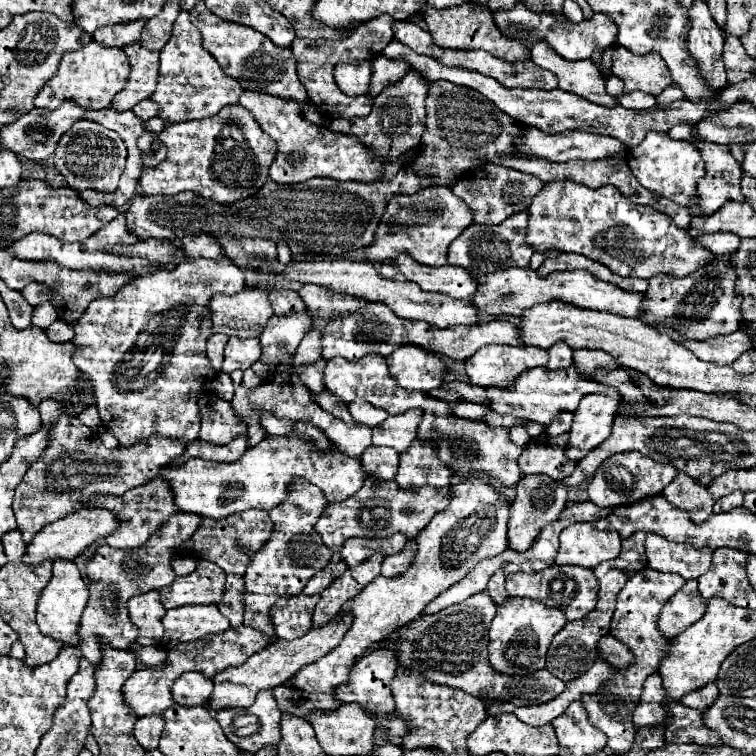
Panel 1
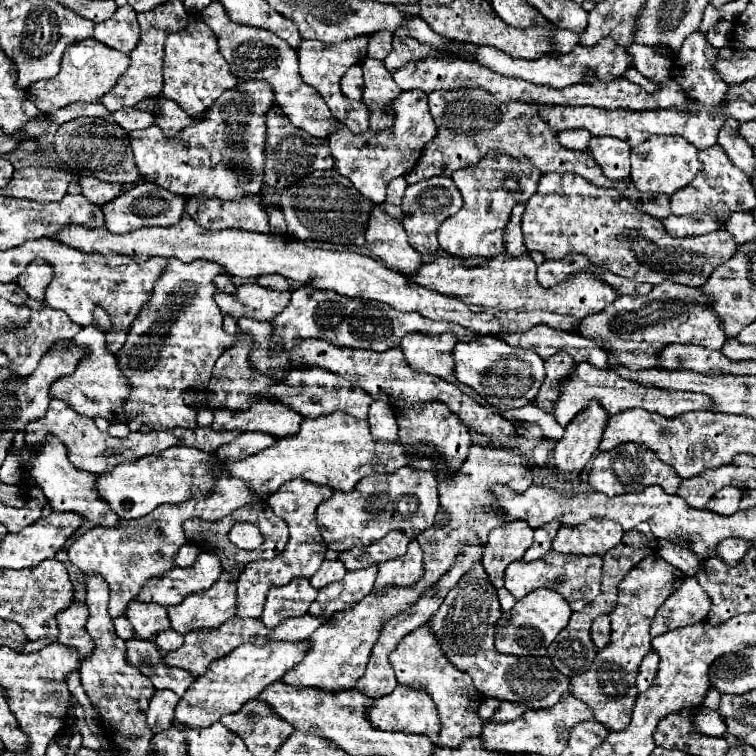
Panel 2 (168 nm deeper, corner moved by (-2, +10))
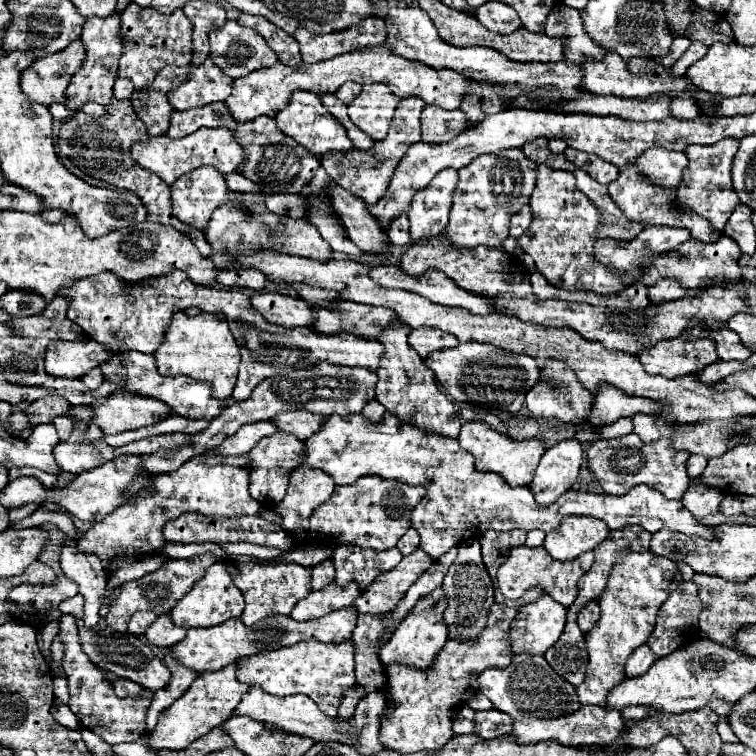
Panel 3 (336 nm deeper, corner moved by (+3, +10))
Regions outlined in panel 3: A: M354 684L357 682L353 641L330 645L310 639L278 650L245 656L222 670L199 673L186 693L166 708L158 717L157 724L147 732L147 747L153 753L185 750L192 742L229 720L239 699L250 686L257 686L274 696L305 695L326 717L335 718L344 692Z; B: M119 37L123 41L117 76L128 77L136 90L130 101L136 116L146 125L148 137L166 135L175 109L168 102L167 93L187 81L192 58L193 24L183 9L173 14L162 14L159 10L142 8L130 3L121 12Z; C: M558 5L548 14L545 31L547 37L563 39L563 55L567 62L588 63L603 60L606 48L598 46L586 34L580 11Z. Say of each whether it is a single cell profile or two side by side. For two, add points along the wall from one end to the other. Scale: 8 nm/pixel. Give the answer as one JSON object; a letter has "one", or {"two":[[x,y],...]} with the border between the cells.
{"A":{"two":[[236,663],[234,676],[249,686]]},"B":{"two":[[188,67],[168,64],[146,86],[136,89]]},"C":"one"}

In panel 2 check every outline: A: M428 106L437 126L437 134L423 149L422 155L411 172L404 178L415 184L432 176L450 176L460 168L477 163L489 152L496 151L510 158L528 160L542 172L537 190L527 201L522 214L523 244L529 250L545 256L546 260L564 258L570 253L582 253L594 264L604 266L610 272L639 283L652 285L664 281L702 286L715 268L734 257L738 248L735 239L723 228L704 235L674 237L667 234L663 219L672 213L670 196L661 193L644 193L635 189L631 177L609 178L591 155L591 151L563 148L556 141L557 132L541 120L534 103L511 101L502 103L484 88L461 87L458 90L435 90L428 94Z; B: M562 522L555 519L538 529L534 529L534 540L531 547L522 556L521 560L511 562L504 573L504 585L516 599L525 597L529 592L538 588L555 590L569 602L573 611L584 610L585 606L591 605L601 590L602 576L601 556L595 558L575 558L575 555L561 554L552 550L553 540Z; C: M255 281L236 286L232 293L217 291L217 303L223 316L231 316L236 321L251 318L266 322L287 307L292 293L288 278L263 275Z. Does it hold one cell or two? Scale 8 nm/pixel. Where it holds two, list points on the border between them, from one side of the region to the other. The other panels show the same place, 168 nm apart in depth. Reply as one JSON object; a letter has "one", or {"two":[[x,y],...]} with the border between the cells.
{"A":{"two":[[542,173],[571,172],[596,185],[615,187],[637,207],[661,221]]},"B":{"two":[[551,550],[539,559],[531,561],[521,559]]},"C":{"two":[[255,283],[271,287],[276,291],[290,291]]}}

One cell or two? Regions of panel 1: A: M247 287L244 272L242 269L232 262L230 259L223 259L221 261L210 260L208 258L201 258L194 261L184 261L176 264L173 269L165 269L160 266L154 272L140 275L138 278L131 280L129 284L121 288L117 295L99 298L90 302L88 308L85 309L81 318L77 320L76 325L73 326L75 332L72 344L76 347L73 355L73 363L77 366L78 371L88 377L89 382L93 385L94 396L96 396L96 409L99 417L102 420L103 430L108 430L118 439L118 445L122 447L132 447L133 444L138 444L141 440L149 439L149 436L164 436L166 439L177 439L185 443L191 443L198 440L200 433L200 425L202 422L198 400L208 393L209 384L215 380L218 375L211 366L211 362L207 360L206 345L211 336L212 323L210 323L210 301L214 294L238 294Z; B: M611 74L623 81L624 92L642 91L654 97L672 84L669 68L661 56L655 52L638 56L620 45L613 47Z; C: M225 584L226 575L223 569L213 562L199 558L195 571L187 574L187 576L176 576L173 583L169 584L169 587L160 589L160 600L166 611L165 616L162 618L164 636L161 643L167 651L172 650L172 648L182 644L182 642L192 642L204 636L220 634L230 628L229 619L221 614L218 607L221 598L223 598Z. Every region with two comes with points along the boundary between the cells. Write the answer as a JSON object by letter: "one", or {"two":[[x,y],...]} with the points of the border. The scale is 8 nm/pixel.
{"A":"one","B":"one","C":{"two":[[217,605],[215,603],[188,604],[173,607],[166,611]]}}

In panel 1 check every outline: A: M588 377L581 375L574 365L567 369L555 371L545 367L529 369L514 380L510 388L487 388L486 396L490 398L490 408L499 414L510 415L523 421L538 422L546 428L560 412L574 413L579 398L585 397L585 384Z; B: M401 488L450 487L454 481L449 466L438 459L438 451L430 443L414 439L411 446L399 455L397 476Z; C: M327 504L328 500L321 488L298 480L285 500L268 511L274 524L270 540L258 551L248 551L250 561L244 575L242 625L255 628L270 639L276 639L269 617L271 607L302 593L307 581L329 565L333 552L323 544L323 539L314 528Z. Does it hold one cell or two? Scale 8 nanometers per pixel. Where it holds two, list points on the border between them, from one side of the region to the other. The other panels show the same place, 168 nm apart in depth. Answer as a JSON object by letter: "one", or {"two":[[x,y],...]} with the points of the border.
{"A":"one","B":"one","C":"one"}

